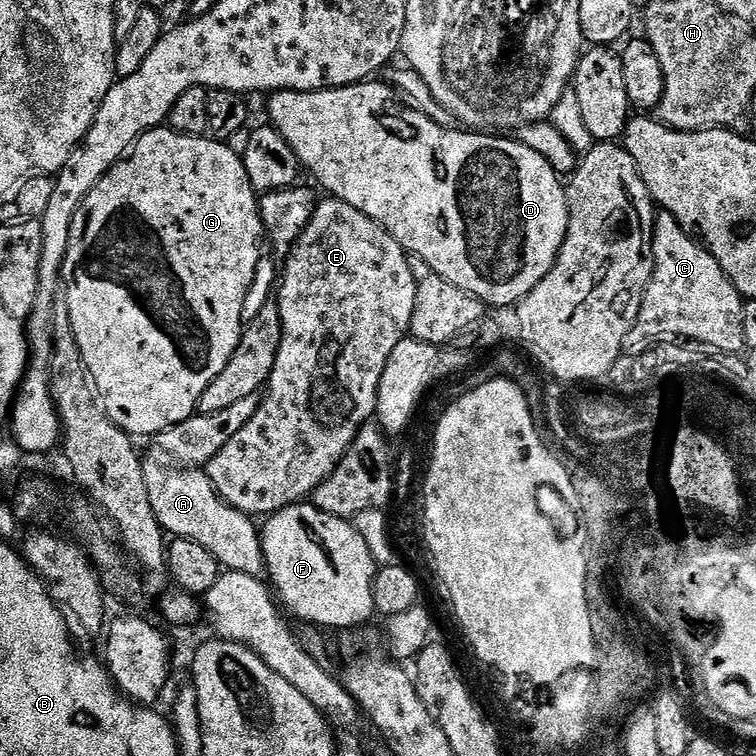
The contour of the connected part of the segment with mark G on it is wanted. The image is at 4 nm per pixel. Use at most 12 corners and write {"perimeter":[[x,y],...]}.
{"perimeter":[[143,132],[62,298],[133,438],[197,415],[246,327],[243,156]]}

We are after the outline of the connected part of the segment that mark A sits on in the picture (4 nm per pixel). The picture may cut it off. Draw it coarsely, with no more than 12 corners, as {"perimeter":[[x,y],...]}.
{"perimeter":[[144,465],[169,537],[193,540],[229,572],[263,577],[257,521],[207,471]]}

